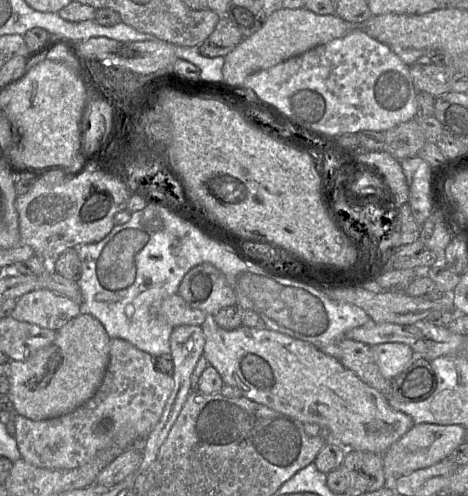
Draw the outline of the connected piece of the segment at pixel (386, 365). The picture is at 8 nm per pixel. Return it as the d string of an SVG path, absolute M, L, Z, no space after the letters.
M382 343L371 347L381 374L388 380L401 374L416 357L412 348L404 343Z

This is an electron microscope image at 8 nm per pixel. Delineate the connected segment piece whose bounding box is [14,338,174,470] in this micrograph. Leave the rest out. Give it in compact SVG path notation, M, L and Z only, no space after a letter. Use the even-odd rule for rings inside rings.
M121 338L110 339L109 363L96 393L72 412L34 421L16 414L15 440L21 458L47 469L68 470L90 461L109 444L130 447L160 420L173 390L171 375L155 369L153 356Z

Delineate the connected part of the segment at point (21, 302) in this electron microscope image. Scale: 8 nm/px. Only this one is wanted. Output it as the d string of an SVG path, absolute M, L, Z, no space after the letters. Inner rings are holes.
M36 289L16 299L10 317L57 331L81 312L82 305L70 298L48 289Z

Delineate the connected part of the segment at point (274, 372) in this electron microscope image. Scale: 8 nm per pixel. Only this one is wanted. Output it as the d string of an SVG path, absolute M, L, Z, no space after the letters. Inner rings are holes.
M208 314L201 328L205 337L203 356L219 372L224 383L238 388L242 396L287 417L302 423L327 427L332 440L345 450L382 455L415 425L409 415L391 407L387 395L363 382L338 359L325 354L309 342L268 328L256 329L240 325L235 329L226 330L218 326Z

